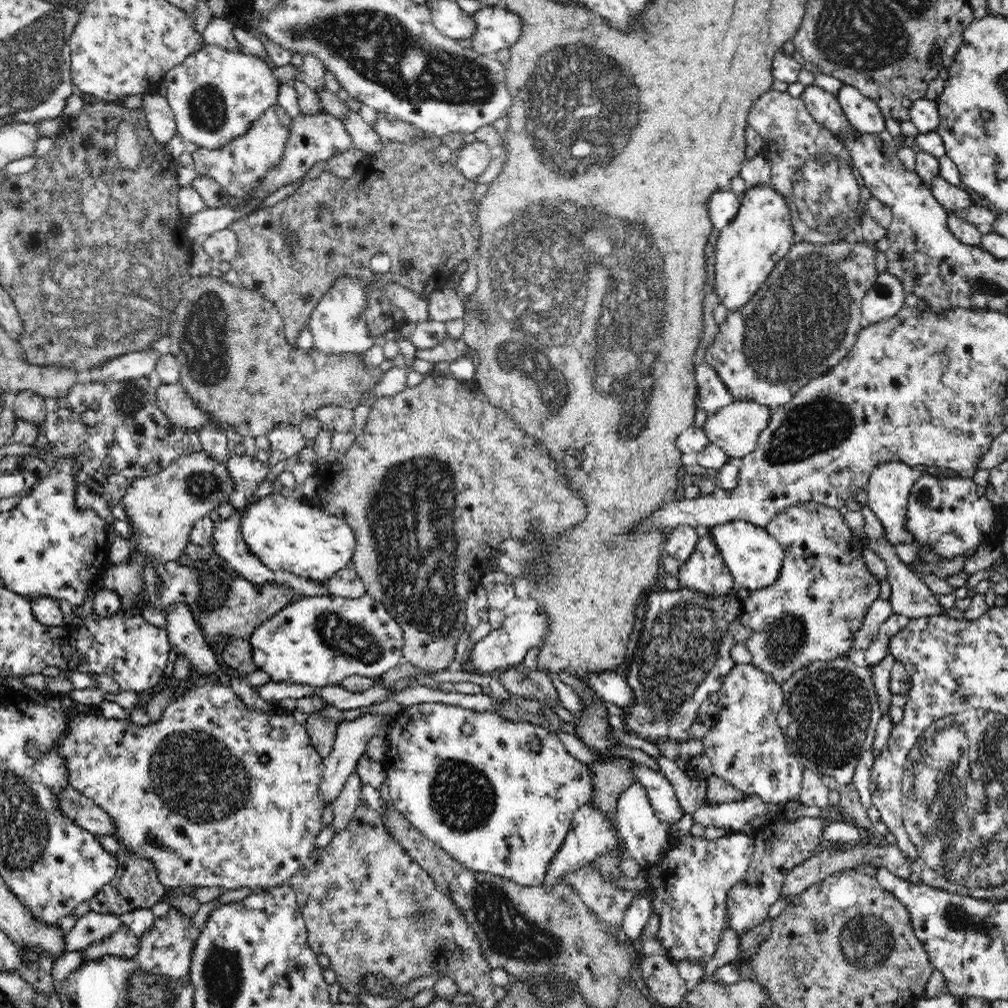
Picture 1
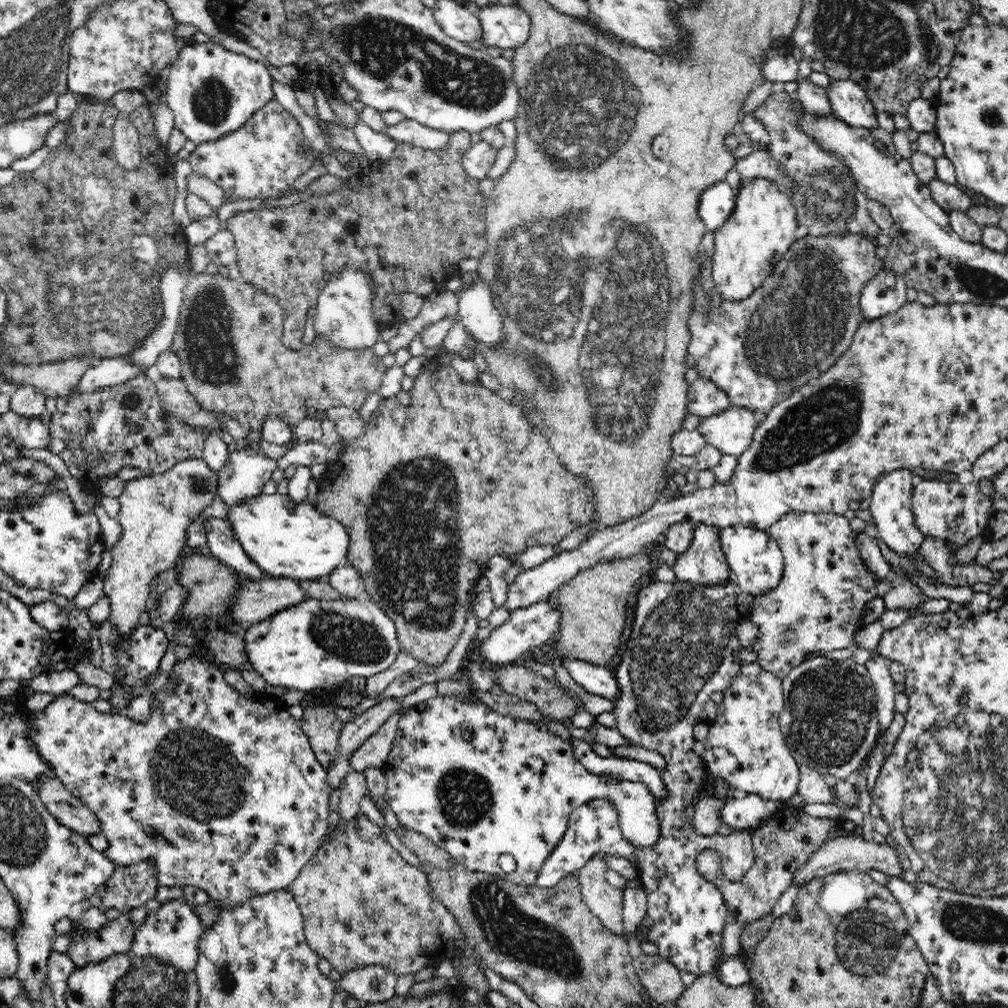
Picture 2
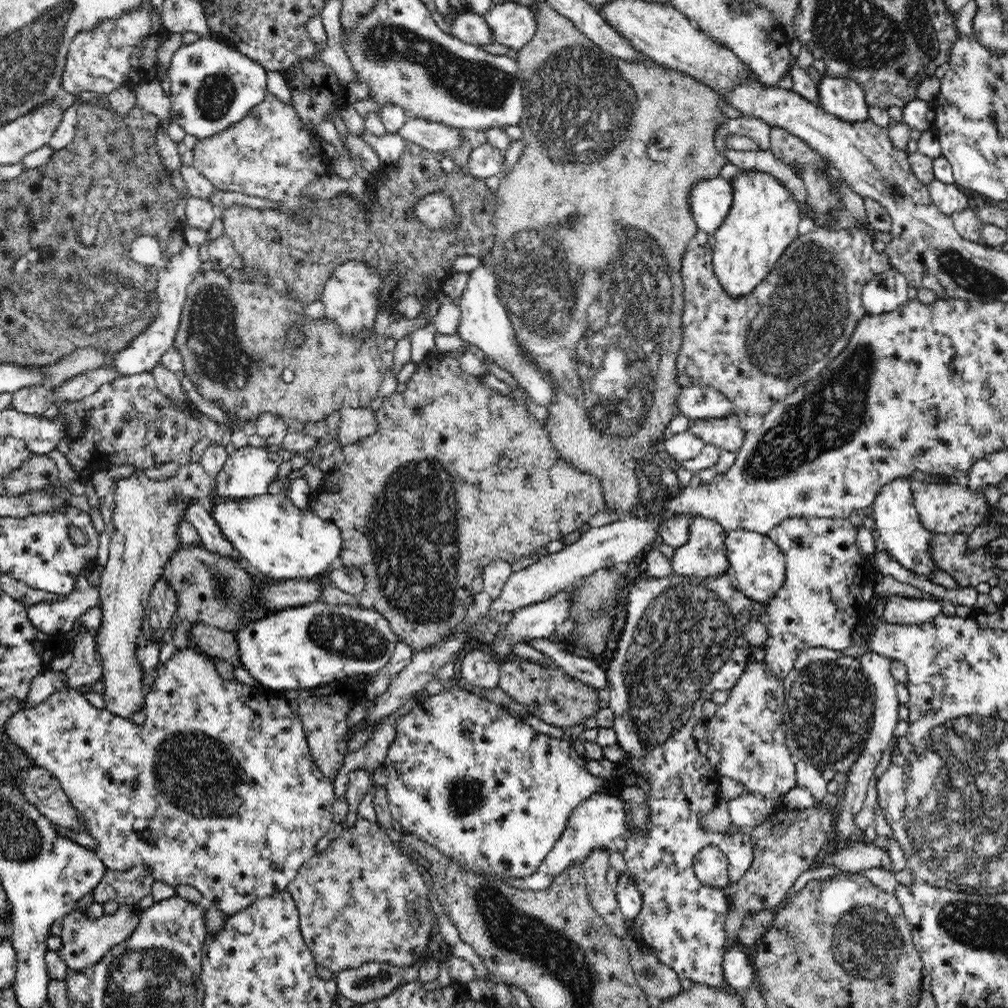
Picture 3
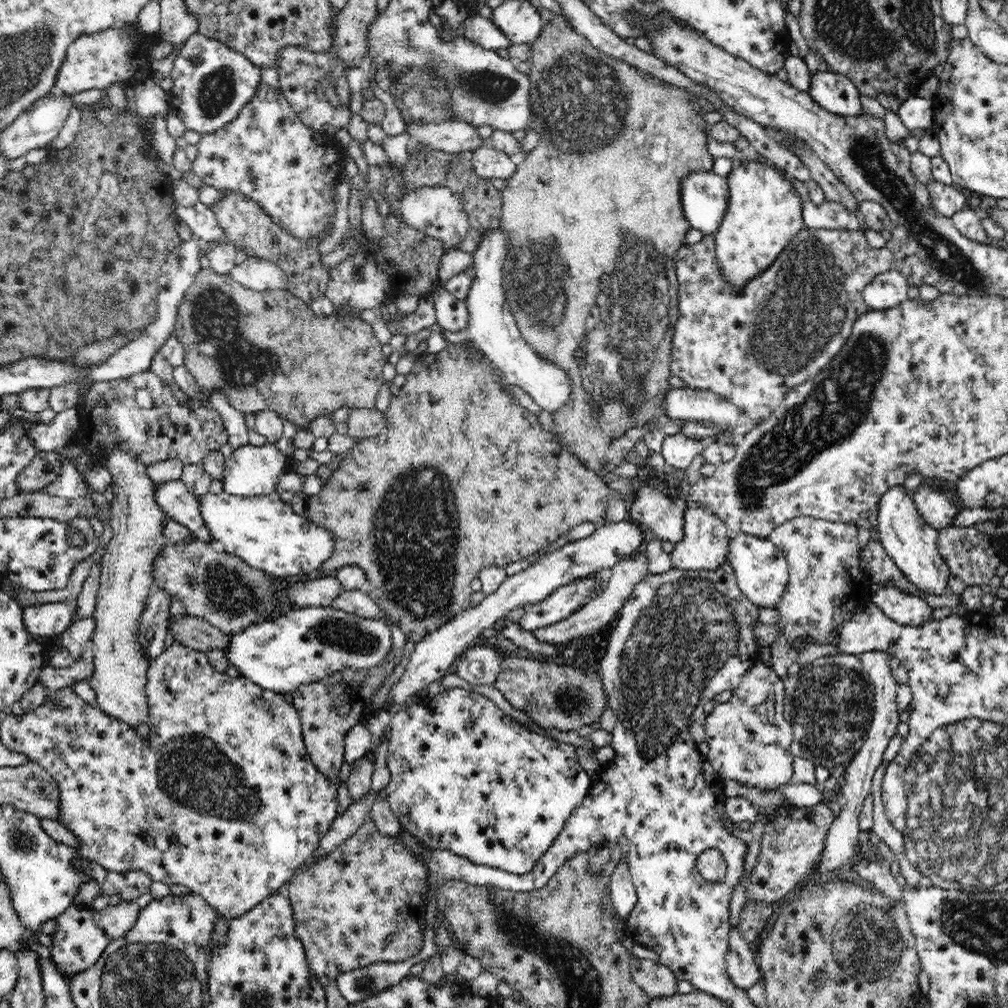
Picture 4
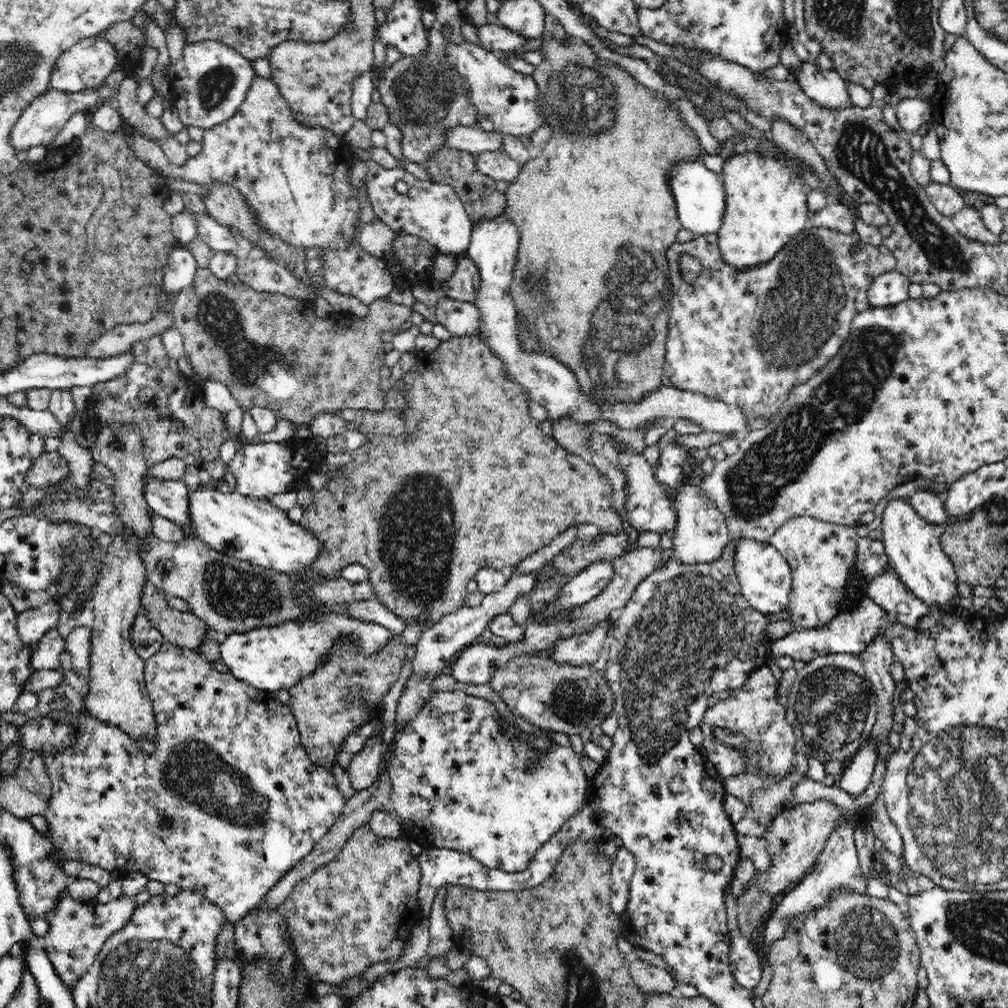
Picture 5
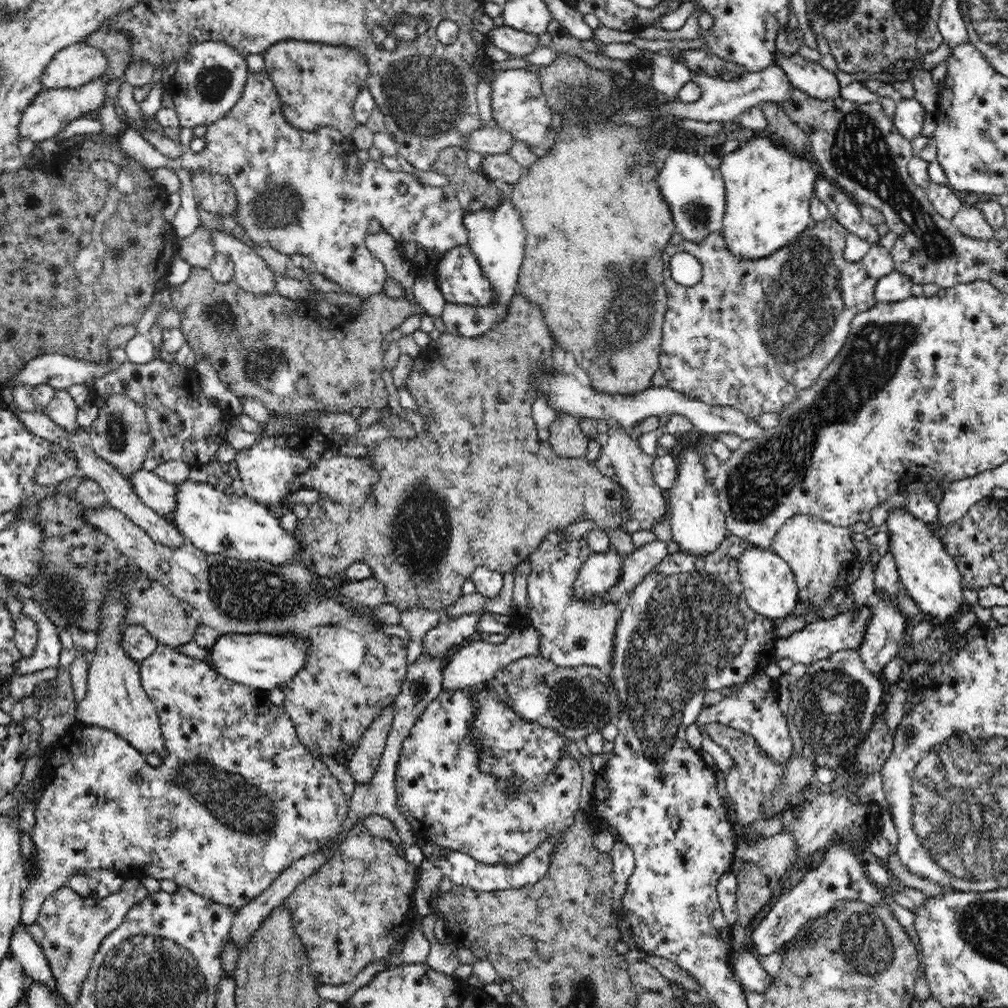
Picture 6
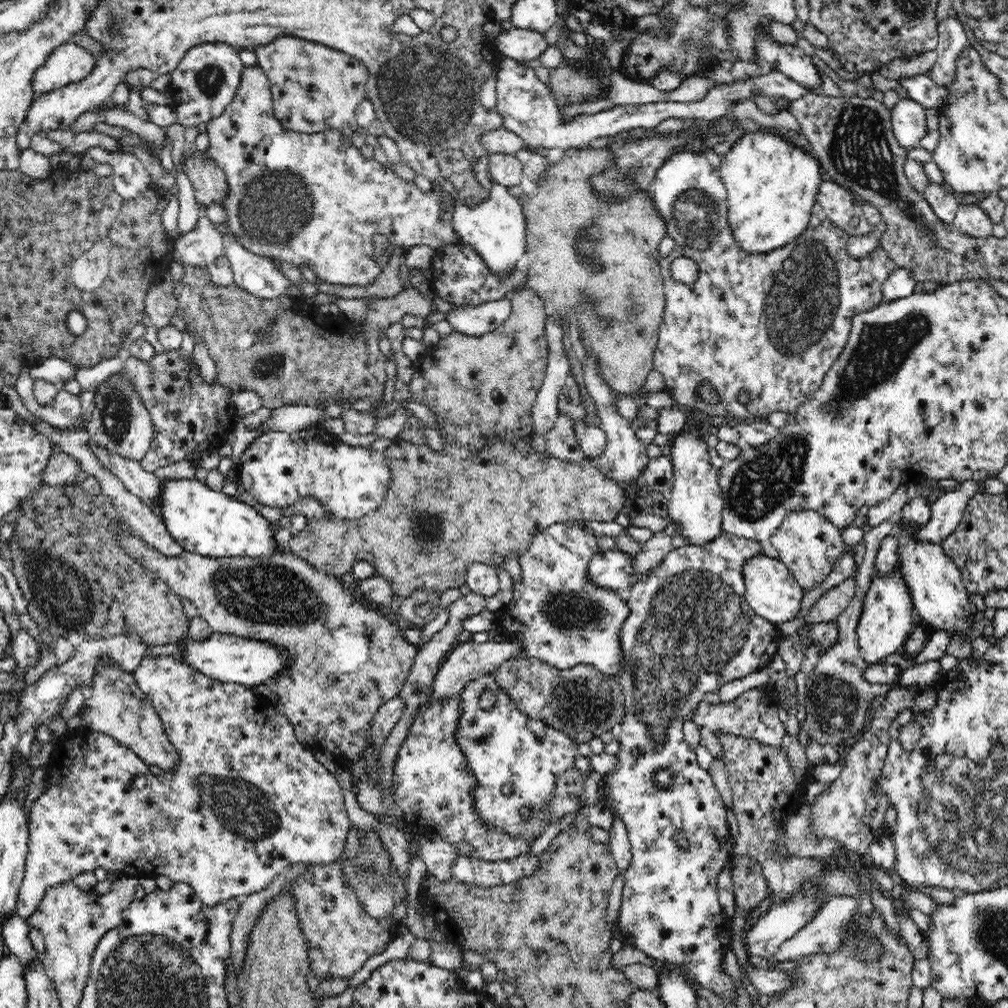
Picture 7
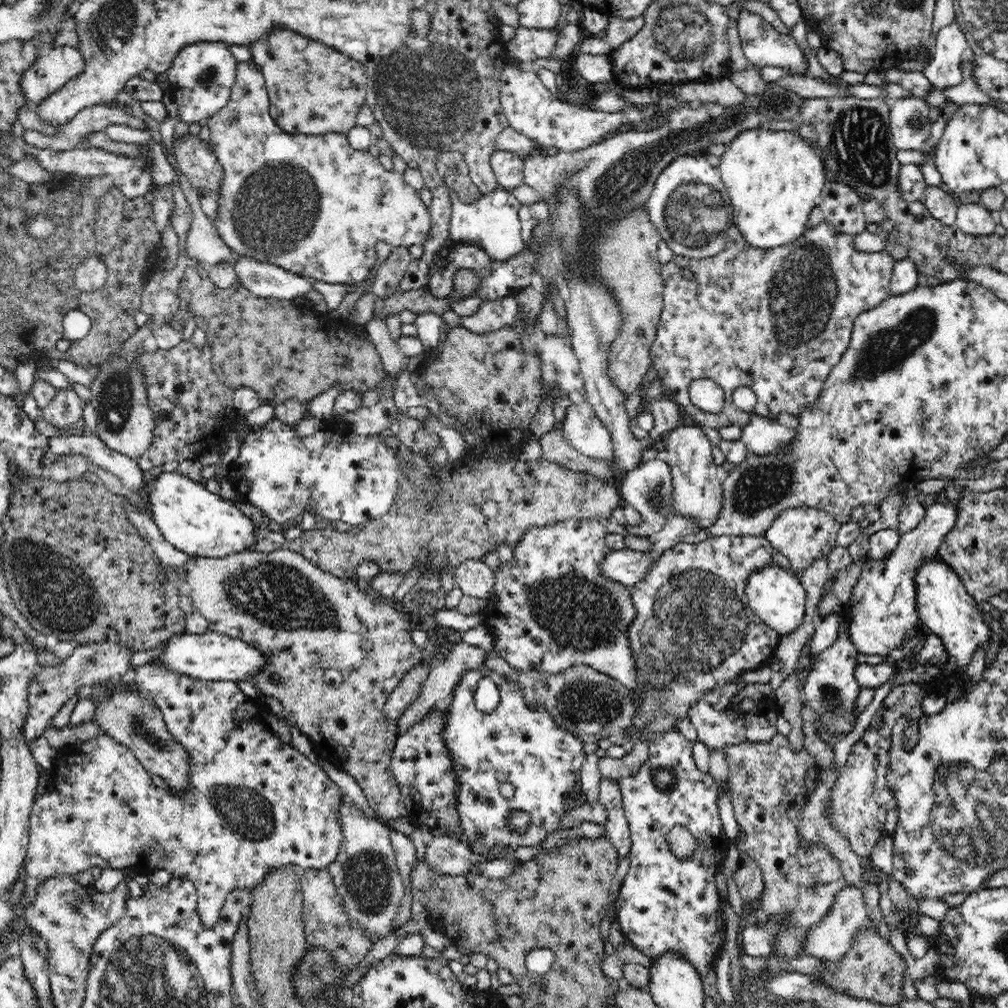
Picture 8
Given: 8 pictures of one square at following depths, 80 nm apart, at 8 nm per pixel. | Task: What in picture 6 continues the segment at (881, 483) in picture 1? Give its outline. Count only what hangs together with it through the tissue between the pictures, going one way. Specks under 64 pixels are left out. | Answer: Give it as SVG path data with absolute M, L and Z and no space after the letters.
M905 508L892 510L886 518L885 532L888 532L888 552L896 561L899 580L904 590L916 602L922 617L932 623L954 618L965 604L962 595L962 581L956 561L945 550L937 530L937 523L925 523Z

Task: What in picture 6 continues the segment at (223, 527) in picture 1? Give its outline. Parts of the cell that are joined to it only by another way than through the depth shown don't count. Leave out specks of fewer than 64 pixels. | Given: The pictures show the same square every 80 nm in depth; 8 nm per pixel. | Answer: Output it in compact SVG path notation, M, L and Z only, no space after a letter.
M143 469L134 475L124 478L131 478L129 481L131 482L130 489L140 497L140 500L145 505L148 505L163 517L172 518L173 512L175 511L175 496L178 491L178 486L161 480L153 471Z

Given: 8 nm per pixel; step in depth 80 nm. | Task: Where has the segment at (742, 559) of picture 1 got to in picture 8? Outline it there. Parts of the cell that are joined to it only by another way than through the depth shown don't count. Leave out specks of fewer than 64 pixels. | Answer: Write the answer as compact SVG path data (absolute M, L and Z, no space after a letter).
M774 562L763 564L749 574L745 593L748 597L748 605L752 607L752 610L780 636L800 628L806 612L807 592L794 572L790 572Z

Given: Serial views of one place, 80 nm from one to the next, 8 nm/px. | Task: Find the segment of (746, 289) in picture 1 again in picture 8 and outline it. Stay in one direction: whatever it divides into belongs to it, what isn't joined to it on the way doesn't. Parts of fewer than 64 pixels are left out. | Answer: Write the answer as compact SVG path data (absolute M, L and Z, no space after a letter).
M745 130L726 144L718 168L722 182L728 189L728 198L733 209L732 223L736 225L737 232L740 232L752 248L771 252L804 234L809 217L814 214L822 188L826 184L822 157L818 156L812 143L796 130Z

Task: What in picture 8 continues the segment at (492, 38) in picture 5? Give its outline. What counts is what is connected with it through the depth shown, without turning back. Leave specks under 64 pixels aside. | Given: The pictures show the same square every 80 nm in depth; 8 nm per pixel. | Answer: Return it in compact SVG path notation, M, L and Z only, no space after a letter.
M518 26L514 38L505 42L506 53L510 59L517 58L523 64L529 64L538 58L549 58L556 48L558 32L554 29L529 29Z

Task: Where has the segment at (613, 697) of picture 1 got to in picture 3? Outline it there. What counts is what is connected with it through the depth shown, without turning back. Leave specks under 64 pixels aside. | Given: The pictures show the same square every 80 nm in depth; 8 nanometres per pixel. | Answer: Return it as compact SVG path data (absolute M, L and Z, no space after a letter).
M534 639L529 645L544 656L548 656L550 662L556 662L558 668L587 686L592 686L597 692L604 695L608 692L610 687L608 687L606 671L595 660L579 657L564 648L561 641L553 639Z

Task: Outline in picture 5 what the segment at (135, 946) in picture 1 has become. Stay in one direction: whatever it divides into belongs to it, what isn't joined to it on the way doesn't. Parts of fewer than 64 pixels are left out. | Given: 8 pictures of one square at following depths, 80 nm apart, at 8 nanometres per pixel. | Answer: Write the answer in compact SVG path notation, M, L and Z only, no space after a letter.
M64 894L56 909L52 909L52 912L43 918L50 928L38 943L52 962L56 974L70 991L74 990L77 980L92 967L106 939L120 932L127 922L130 922L134 909L138 906L132 896L121 895L117 900L99 904L95 900L90 903L76 902L69 894Z

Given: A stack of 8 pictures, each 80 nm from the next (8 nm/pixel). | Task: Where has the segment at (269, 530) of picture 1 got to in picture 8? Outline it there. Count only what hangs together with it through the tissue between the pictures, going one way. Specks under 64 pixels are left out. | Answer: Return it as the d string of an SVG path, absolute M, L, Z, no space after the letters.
M176 471L163 472L154 482L149 482L144 495L162 536L172 547L191 558L225 558L248 552L254 544L254 522L246 518L232 501L206 490L204 484Z

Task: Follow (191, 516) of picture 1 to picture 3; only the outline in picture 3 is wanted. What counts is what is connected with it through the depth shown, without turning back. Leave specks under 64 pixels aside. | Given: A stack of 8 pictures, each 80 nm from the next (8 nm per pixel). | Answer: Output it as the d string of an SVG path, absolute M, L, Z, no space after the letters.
M201 463L180 465L172 479L154 480L145 472L129 466L130 476L115 482L113 533L110 540L110 556L101 572L99 583L99 607L101 625L95 631L97 658L103 666L101 678L105 709L122 718L130 718L140 708L145 708L142 665L136 661L136 640L145 619L145 608L150 593L161 578L163 566L172 554L181 549L179 524L187 516L187 506L195 504L200 494L213 495L214 480L204 471Z

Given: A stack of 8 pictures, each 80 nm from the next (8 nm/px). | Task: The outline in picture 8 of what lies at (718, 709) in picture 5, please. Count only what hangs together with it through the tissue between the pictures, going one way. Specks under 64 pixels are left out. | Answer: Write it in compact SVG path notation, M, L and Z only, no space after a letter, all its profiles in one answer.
M700 699L688 709L687 717L697 729L697 740L703 742L711 751L723 749L730 743L740 742L768 742L776 736L776 724L772 718L764 718L764 699L744 699L726 710L716 711L712 705Z

